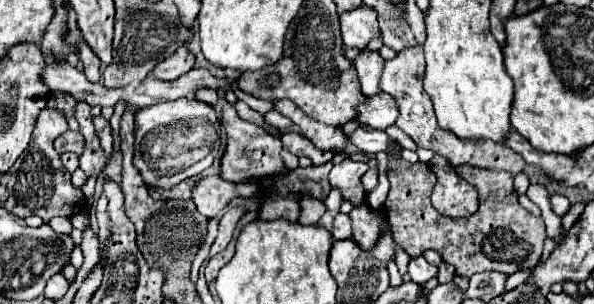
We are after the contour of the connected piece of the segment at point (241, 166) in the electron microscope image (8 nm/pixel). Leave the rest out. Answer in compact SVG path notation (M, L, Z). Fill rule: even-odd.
M207 89L207 91L197 91L197 99L205 101L207 105L215 107L215 113L217 117L221 119L221 125L225 127L227 131L227 147L225 147L225 153L221 157L221 171L219 171L219 177L225 179L225 181L233 181L233 183L239 183L239 181L245 181L249 177L265 177L265 175L275 175L277 171L281 171L285 165L281 161L281 141L277 137L271 137L269 133L265 133L261 127L253 125L253 123L247 123L243 121L235 107L231 103L227 103L225 99L217 99L217 93L213 89Z

